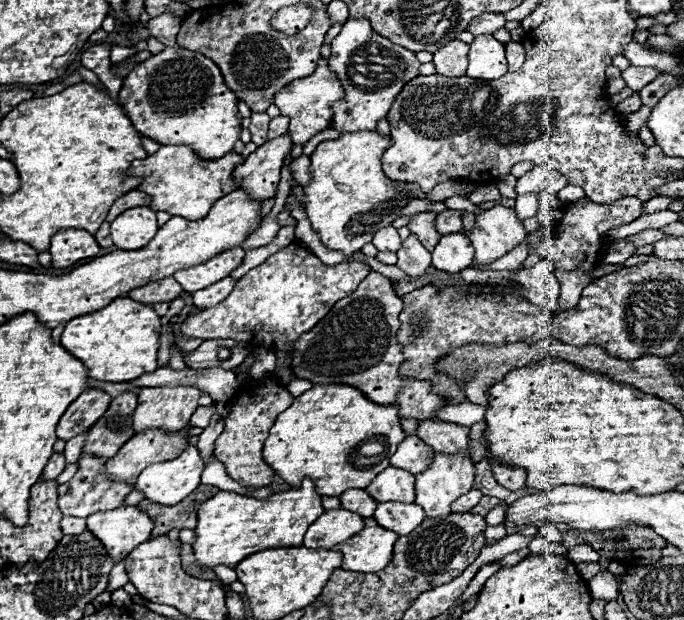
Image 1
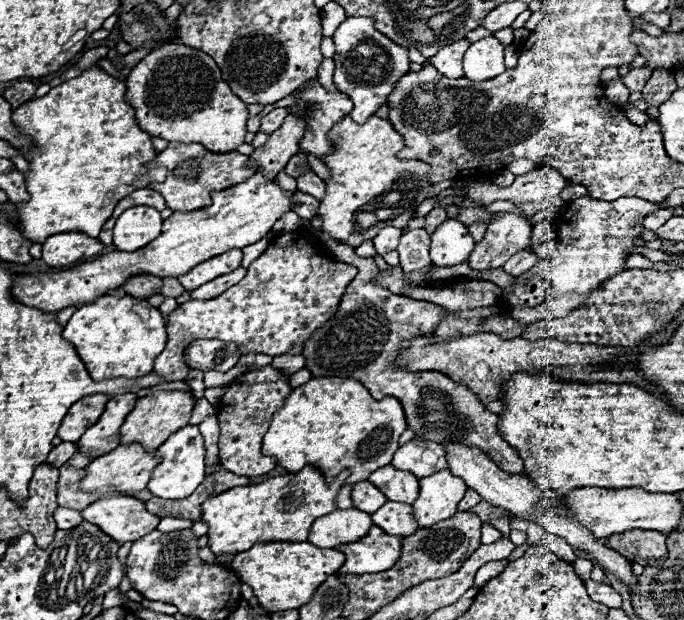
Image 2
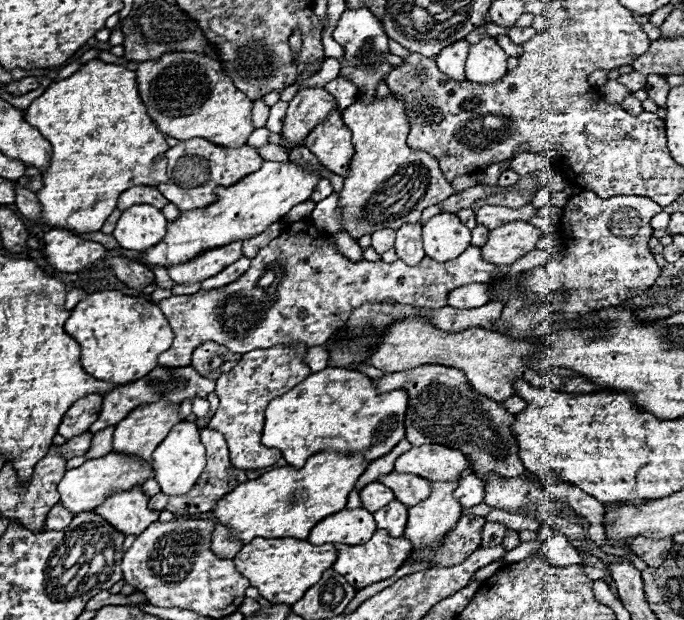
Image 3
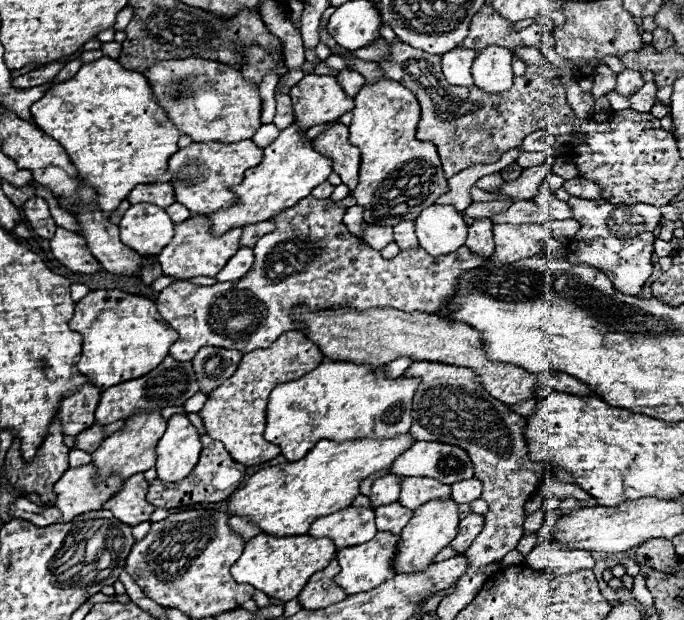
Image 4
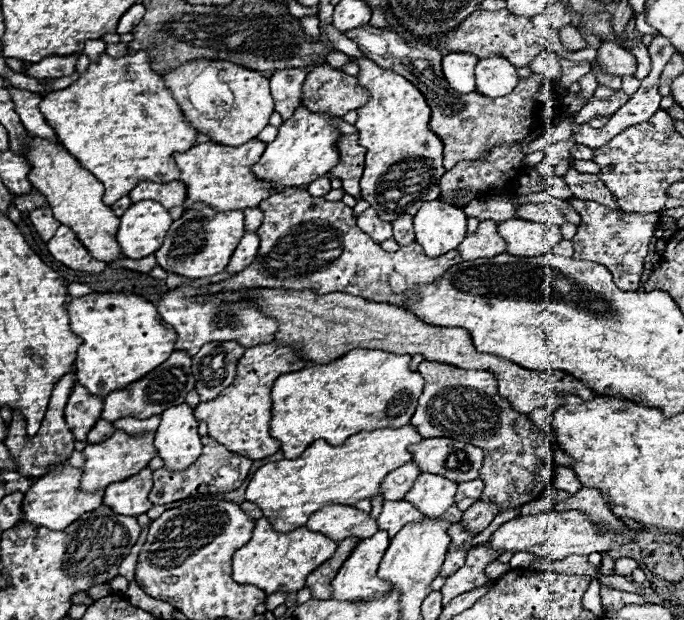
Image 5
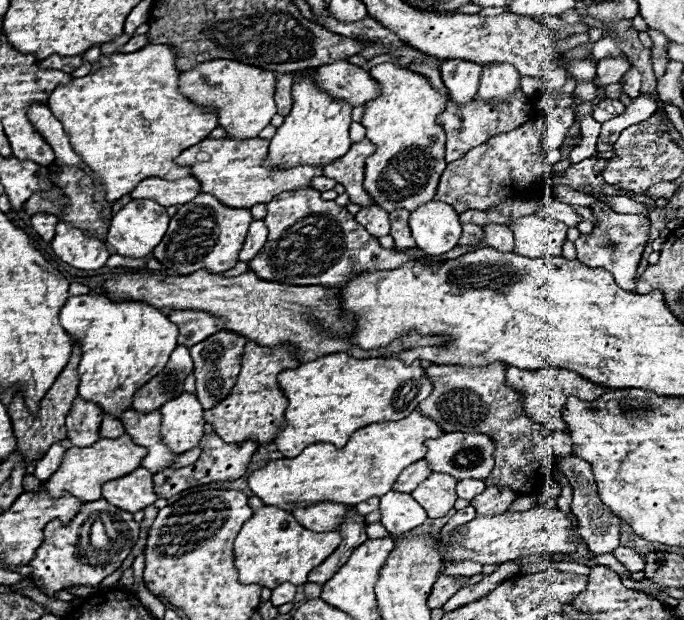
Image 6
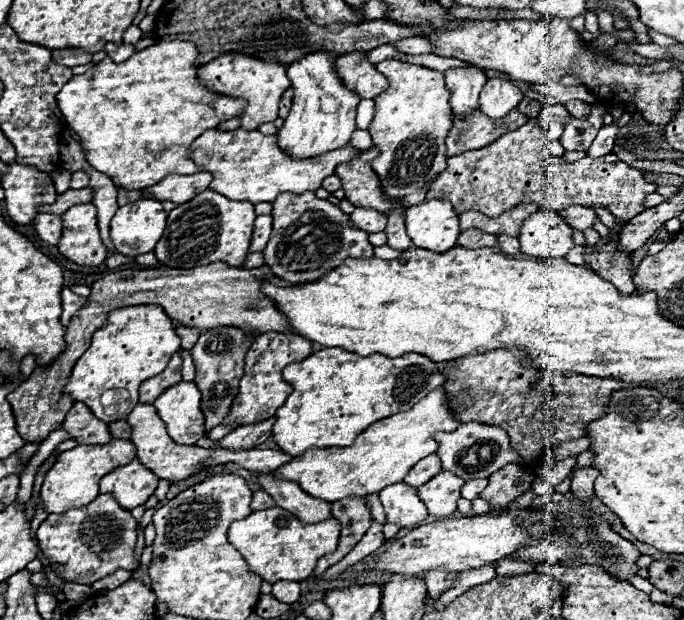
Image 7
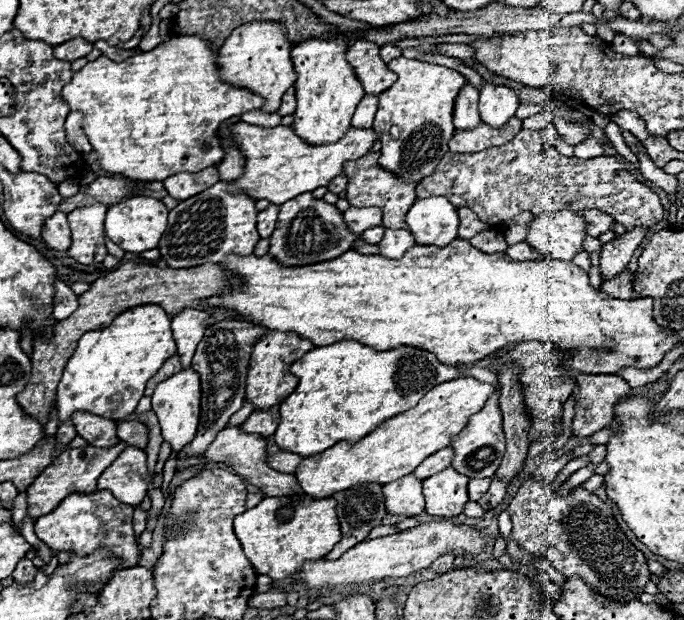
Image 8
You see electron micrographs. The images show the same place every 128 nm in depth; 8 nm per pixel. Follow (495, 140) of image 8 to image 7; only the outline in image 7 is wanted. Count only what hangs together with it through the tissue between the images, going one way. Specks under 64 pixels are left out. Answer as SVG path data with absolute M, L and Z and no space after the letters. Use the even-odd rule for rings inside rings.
M518 108L508 112L504 120L488 120L480 110L472 112L472 116L466 116L466 120L460 120L458 116L452 116L452 130L446 138L446 156L460 156L468 150L480 150L486 144L494 142L496 136L502 136L506 132L512 132L526 124L530 118L522 114Z

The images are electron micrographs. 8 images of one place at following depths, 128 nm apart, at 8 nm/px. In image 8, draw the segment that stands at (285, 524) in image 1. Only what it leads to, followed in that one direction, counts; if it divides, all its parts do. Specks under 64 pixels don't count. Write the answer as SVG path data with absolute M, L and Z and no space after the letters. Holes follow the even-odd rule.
M470 376L442 382L434 386L416 408L386 420L356 444L338 442L322 454L306 456L294 474L298 482L302 482L304 492L314 498L330 498L336 492L364 482L388 484L400 476L408 476L424 458L450 446L452 436L460 434L468 426L470 416L484 408L492 390L490 384L478 382Z

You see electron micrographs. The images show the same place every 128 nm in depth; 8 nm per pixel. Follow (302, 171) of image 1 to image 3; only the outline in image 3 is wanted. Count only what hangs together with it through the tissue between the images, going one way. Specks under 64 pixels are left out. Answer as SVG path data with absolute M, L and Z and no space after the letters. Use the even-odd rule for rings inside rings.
M320 180L320 184L316 184L316 188L314 188L314 192L312 192L312 200L314 202L320 202L320 200L324 200L326 196L330 196L334 190L332 190L332 186L330 186L330 180Z

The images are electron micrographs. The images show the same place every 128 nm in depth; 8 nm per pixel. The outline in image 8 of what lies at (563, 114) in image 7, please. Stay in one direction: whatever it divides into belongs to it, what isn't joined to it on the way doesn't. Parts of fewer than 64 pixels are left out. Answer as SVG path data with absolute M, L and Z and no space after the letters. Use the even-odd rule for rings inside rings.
M542 111L541 113L532 117L526 118L522 122L523 129L539 130L544 128L547 124L552 123L554 115L550 111Z

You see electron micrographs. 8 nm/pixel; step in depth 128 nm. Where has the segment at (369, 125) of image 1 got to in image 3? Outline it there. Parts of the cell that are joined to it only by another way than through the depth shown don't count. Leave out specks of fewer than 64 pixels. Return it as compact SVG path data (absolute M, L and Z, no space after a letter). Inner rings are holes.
M368 8L346 10L338 20L338 26L334 30L334 40L344 48L340 76L344 76L352 84L356 84L356 88L358 88L356 100L364 100L364 102L374 100L376 86L380 82L384 82L388 72L392 72L392 68L394 68L386 60L386 54L390 54L390 46L388 46L388 36L382 30L382 22Z

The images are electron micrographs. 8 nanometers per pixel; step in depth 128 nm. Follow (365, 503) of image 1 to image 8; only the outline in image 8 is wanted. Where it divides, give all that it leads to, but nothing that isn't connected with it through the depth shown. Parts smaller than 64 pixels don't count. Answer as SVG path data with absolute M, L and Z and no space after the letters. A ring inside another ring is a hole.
M442 448L442 452L434 452L432 456L428 456L416 470L414 470L414 476L420 478L420 480L426 480L428 476L436 474L436 472L442 472L444 468L450 466L450 460L452 460L452 448Z

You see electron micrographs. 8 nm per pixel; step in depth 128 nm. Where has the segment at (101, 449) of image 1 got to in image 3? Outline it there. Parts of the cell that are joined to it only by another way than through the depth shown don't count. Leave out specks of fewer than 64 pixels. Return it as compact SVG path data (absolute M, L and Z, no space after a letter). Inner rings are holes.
M154 368L148 376L144 376L144 380L136 380L136 384L126 384L126 386L118 386L112 392L108 392L104 396L104 404L102 404L102 412L98 416L98 420L92 424L90 432L96 434L108 426L116 426L120 420L126 418L128 412L132 412L136 406L146 404L146 402L154 402L154 400L168 400L168 402L176 402L180 404L186 398L194 398L198 396L198 392L214 392L214 380L208 380L200 374L196 374L192 368L176 368L176 370L168 370L168 368Z

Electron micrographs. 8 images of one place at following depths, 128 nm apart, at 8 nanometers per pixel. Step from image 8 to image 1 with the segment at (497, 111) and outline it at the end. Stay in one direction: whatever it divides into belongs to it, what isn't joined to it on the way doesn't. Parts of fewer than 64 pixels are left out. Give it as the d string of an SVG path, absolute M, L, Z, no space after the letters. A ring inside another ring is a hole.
M476 36L470 42L468 76L478 80L498 80L508 72L504 44L494 36Z

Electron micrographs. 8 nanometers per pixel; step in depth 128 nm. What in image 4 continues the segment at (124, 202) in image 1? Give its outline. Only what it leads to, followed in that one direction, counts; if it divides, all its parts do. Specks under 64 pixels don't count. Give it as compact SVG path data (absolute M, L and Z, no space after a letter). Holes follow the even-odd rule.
M138 184L132 188L132 192L126 198L131 205L146 202L146 204L156 204L160 208L172 206L174 200L174 190L170 184Z

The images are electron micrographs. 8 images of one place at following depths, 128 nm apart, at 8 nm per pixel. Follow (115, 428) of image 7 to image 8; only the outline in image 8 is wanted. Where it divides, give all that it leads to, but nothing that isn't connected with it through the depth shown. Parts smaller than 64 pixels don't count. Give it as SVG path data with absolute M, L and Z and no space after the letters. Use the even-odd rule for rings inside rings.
M118 422L118 438L128 446L144 448L148 444L148 428L142 422Z

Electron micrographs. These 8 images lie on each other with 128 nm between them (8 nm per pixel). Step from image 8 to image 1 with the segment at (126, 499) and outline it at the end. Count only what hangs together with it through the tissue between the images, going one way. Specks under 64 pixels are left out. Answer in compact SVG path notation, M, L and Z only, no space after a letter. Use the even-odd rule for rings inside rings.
M120 506L106 512L96 512L88 518L88 530L104 544L112 562L118 564L136 548L150 538L154 524L136 506Z

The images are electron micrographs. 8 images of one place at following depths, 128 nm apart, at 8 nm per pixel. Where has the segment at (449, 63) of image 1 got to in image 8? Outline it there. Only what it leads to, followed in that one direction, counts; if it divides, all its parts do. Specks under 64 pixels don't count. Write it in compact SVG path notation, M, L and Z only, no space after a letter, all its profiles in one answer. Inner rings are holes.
M470 82L464 88L460 88L460 96L456 96L456 104L454 104L456 128L470 130L482 122L478 116L478 98L480 98L480 90L474 88Z

